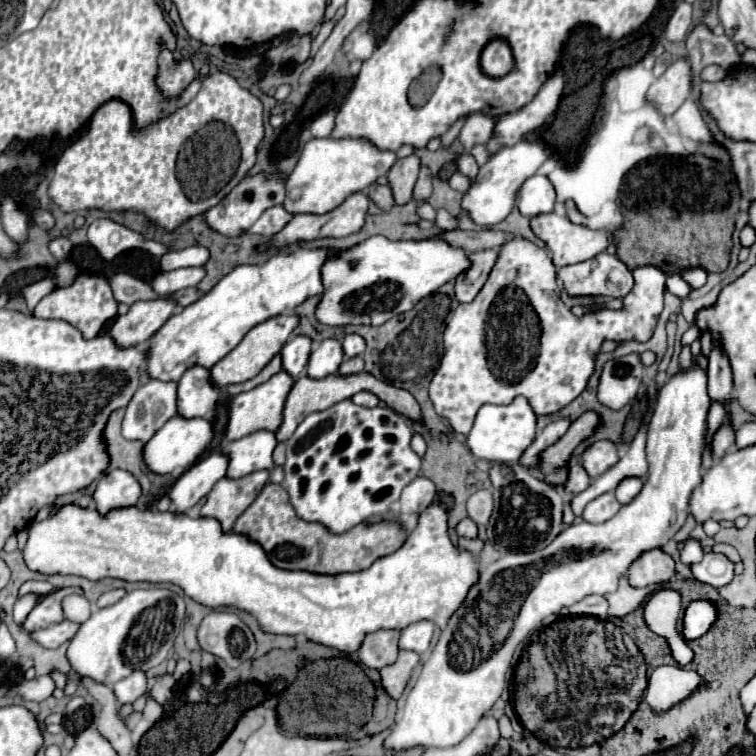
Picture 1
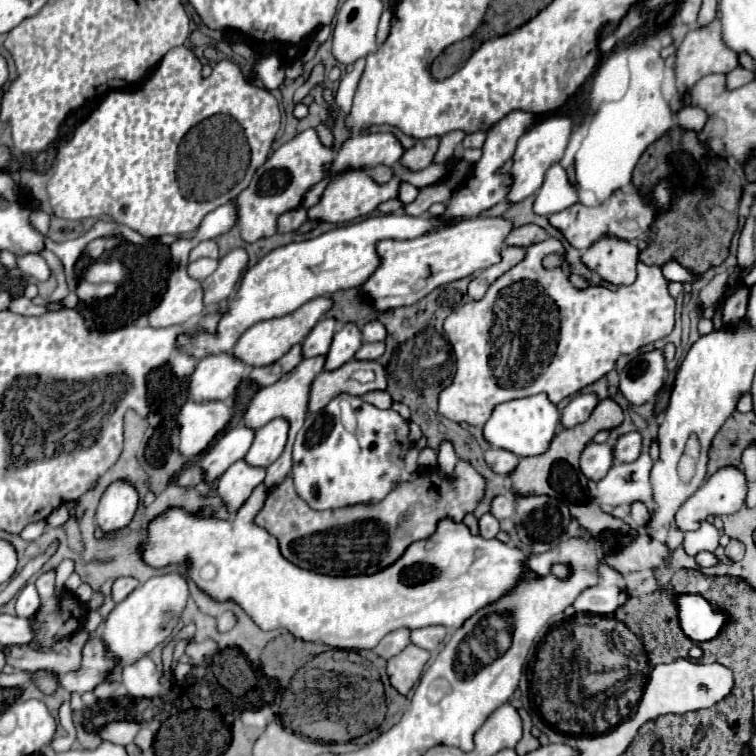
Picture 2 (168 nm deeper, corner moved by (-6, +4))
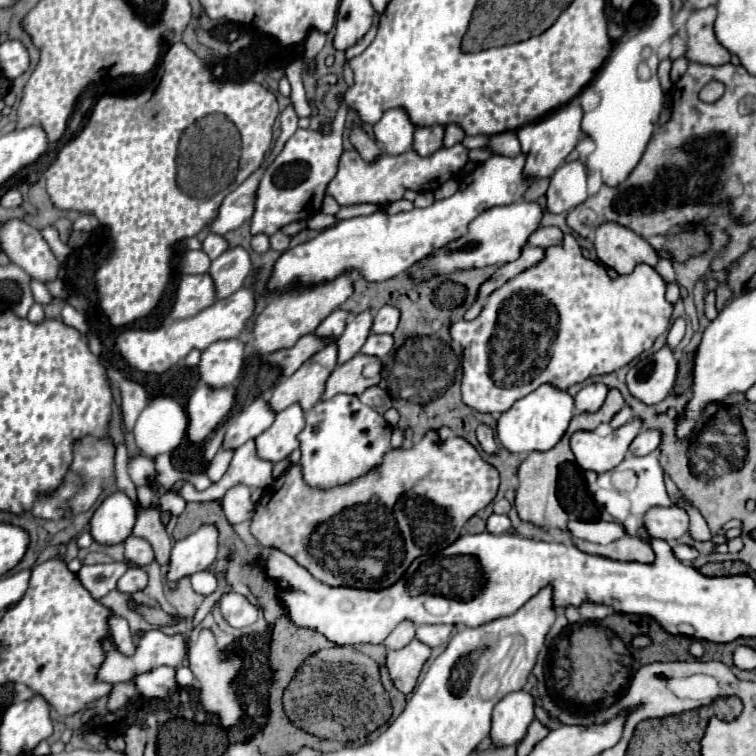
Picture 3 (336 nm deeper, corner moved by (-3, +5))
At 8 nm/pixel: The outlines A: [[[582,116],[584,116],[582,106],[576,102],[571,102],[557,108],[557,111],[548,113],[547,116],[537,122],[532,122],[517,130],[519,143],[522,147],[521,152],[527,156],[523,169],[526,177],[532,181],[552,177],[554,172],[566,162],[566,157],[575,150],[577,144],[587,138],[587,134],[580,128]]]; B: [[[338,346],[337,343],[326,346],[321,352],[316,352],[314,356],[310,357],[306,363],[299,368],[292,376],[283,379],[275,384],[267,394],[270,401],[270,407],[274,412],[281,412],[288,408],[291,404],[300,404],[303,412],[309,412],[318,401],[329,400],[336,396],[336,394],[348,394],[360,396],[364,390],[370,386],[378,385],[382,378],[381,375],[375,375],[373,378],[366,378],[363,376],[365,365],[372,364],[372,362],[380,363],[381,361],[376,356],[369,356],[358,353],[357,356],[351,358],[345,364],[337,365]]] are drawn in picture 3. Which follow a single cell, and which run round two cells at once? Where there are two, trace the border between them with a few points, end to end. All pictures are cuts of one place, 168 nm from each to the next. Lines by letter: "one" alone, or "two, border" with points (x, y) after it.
A: one
B: two, border (336, 364), (326, 380), (321, 399)

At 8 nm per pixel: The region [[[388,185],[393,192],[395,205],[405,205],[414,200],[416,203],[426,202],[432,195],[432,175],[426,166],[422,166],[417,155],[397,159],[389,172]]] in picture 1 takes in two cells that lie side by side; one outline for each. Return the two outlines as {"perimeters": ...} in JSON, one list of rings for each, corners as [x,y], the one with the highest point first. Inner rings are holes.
{"perimeters":[[[[412,154],[408,157],[397,159],[389,169],[389,172],[386,173],[388,185],[390,185],[393,192],[395,205],[402,206],[413,200],[413,191],[421,167],[422,164],[419,157]]],[[[426,166],[420,168],[416,185],[413,191],[413,200],[416,203],[426,202],[426,199],[432,195],[432,175]]]]}

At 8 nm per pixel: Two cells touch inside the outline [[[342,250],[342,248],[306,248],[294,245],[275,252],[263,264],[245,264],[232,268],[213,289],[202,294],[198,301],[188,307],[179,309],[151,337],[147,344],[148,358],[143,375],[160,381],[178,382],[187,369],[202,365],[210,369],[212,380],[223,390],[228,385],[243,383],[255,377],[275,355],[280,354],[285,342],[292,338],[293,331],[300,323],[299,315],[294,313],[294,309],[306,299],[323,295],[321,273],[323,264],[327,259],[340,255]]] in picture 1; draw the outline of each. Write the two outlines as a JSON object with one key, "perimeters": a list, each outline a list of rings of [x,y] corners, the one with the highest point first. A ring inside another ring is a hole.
{"perimeters":[[[[294,245],[272,254],[259,265],[239,265],[202,294],[198,301],[179,309],[151,337],[143,375],[160,381],[178,382],[190,367],[202,365],[210,369],[230,353],[245,334],[277,315],[290,314],[306,299],[323,295],[322,267],[327,259],[342,253],[342,248],[306,248]]],[[[291,312],[290,314],[286,313],[277,315],[277,317],[271,317],[271,319],[255,325],[245,334],[245,337],[241,339],[241,342],[237,344],[235,349],[227,353],[221,361],[218,361],[216,365],[211,367],[212,380],[218,387],[224,390],[228,385],[243,383],[243,381],[255,377],[275,355],[280,354],[281,349],[285,346],[285,342],[292,338],[292,333],[299,323],[299,315]]]]}

